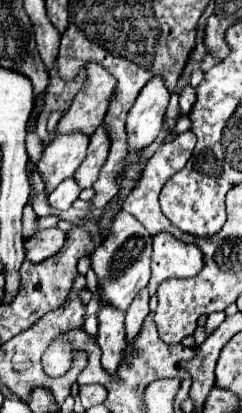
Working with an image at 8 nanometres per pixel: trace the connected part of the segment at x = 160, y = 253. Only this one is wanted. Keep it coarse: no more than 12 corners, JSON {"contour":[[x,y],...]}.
{"contour":[[171,234],[153,236],[149,296],[161,280],[197,276],[203,254]]}

